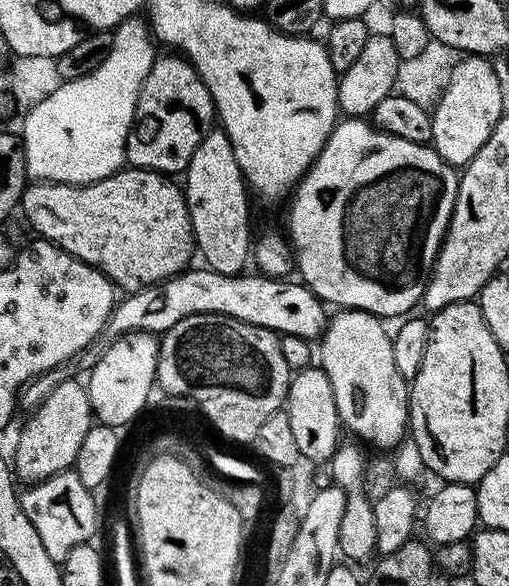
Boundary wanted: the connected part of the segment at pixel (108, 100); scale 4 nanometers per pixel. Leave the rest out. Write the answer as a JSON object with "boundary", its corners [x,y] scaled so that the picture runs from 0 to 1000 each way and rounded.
{"boundary":[[[259,27],[234,39],[218,61],[218,80],[206,85],[198,109],[183,123],[126,138],[112,157],[51,189],[53,203],[45,208],[41,234],[53,261],[53,295],[63,305],[165,319],[175,311],[212,304],[244,282],[250,227],[257,224],[257,212],[265,205],[269,164],[277,157],[277,143],[285,143],[285,130],[293,130],[293,116],[301,116],[308,87],[297,73],[301,58],[291,39],[287,44],[273,27]]]}

